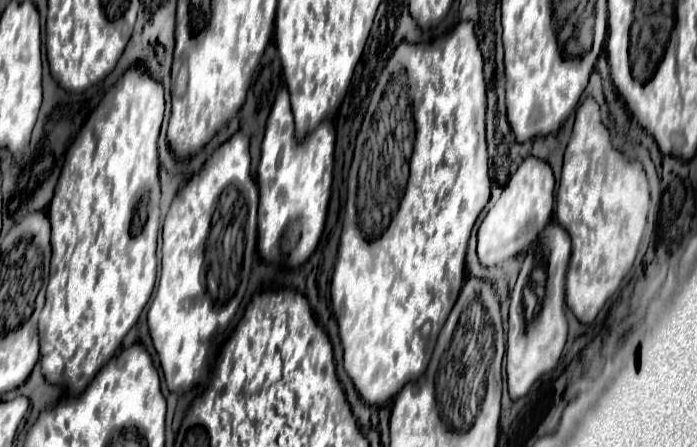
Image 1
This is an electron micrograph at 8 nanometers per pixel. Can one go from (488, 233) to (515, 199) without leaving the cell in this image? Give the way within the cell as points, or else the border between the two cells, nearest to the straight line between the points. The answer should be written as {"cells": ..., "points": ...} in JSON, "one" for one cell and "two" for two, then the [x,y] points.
{"cells":"one","points":[[502,214]]}

